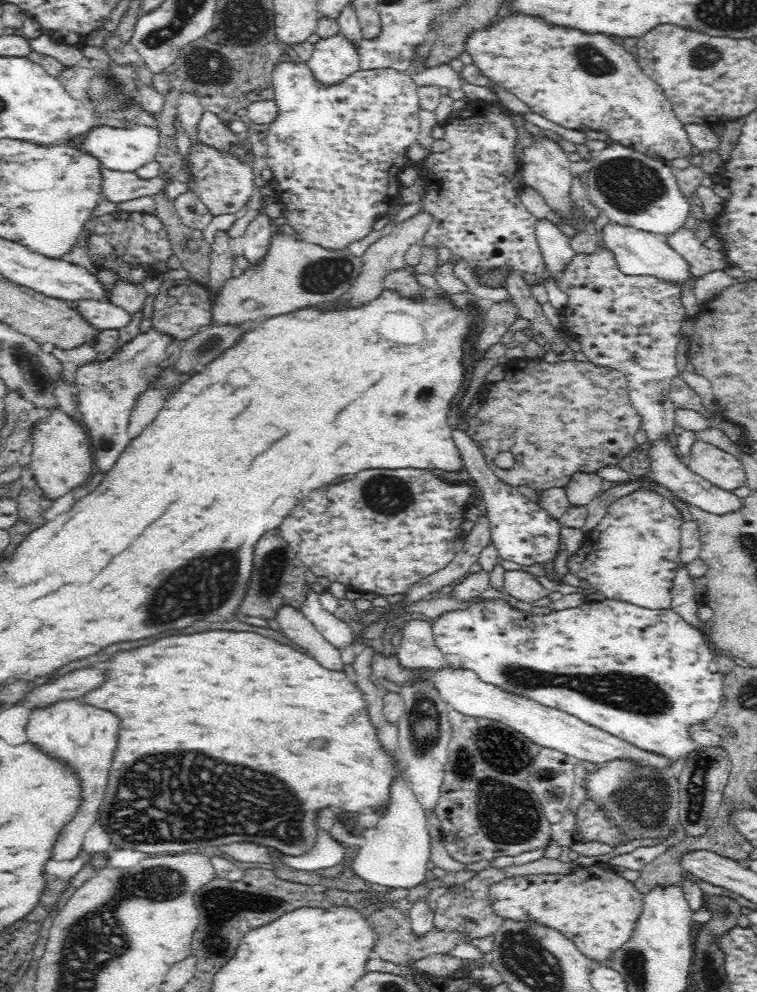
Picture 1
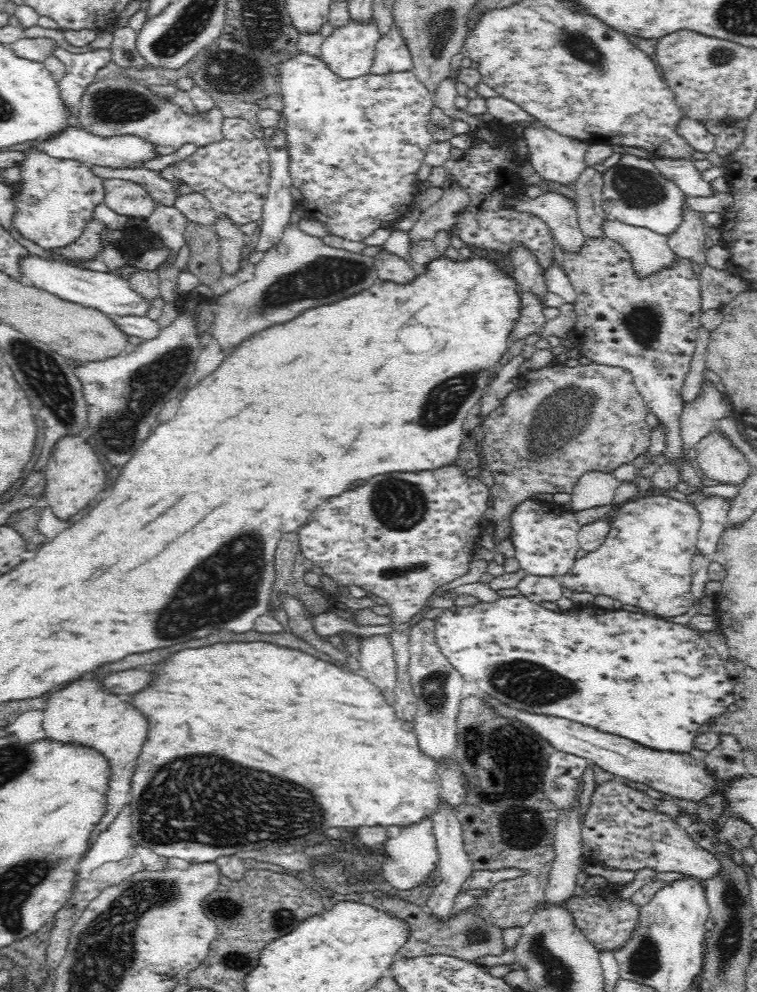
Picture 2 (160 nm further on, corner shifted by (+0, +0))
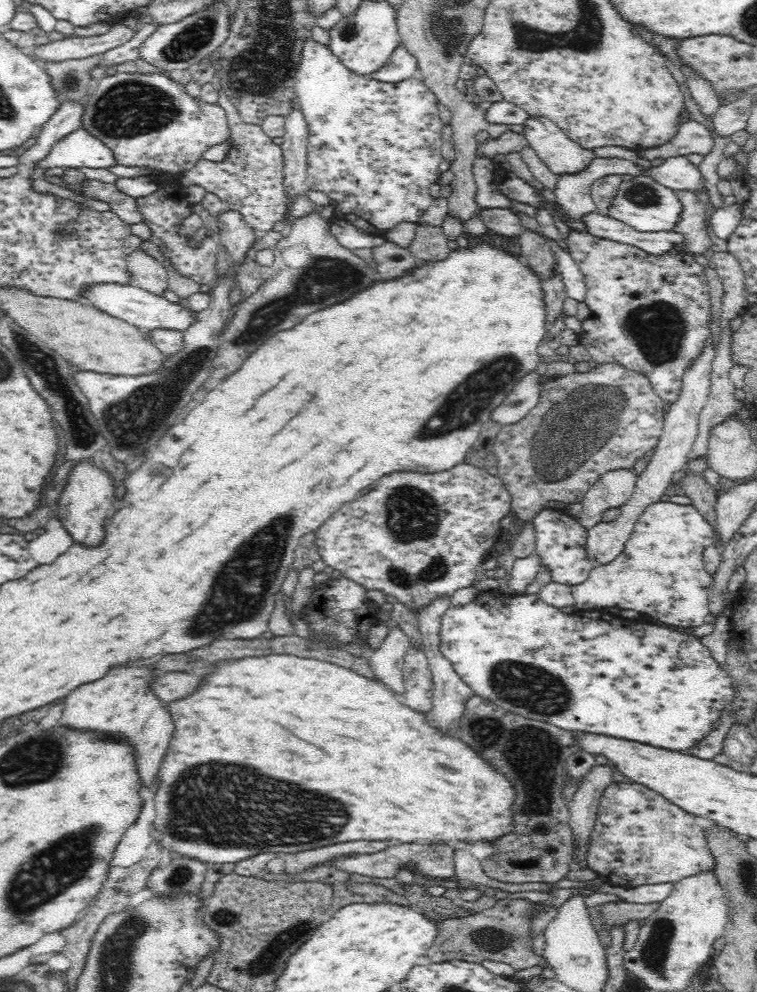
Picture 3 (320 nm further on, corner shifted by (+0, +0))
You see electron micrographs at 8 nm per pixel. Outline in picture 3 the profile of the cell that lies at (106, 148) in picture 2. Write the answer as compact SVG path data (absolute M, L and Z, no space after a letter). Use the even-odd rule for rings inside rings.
M80 126L60 137L50 150L33 164L33 168L110 168L116 164L116 153Z

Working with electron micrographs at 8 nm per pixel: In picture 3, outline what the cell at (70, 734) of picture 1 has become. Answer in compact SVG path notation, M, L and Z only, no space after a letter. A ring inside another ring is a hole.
M120 665L90 684L82 684L70 692L62 702L62 712L57 718L58 726L71 731L93 732L127 744L132 748L136 772L140 778L140 792L152 786L158 760L166 750L170 738L170 716L147 687L147 680L155 674L147 666Z

